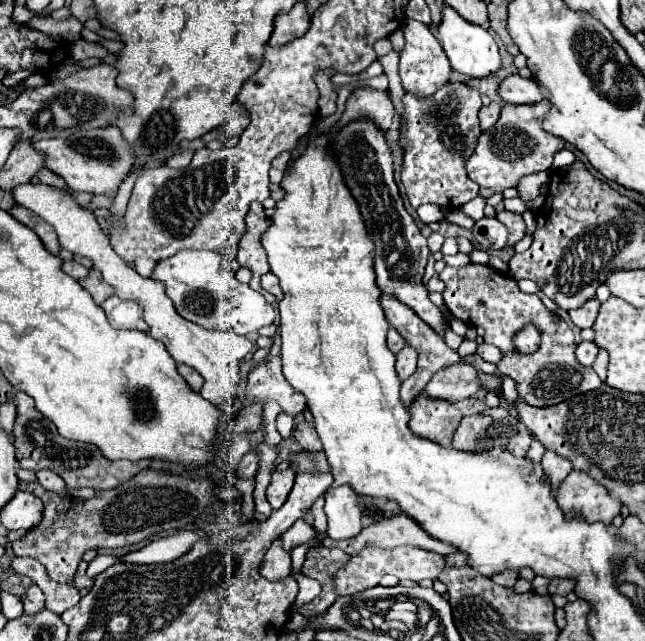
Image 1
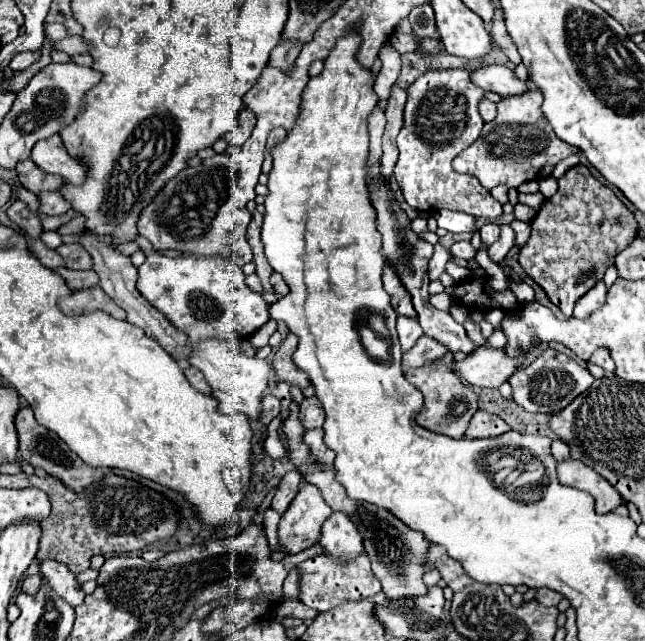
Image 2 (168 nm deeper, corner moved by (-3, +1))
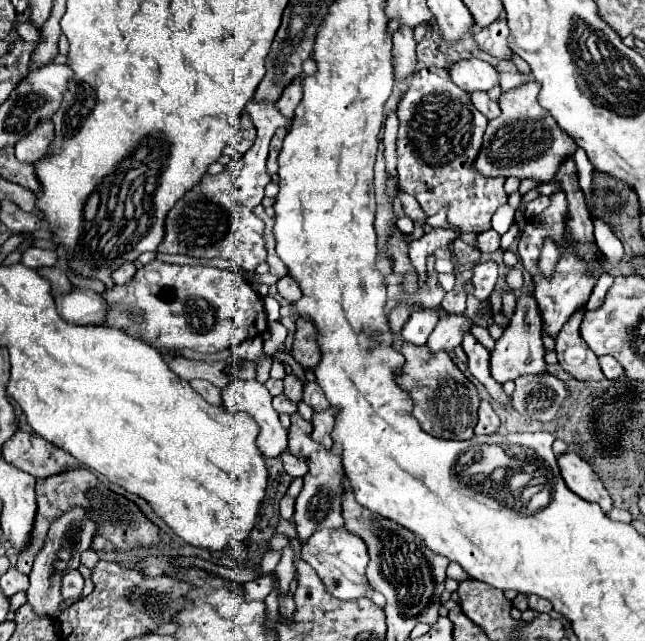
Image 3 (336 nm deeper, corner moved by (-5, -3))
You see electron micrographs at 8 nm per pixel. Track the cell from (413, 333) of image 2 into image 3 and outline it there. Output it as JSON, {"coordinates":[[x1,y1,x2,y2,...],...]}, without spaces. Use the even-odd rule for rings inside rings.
{"coordinates":[[419,310,413,312,409,322,403,328,403,340,413,342,417,346,423,346,431,334,431,330,437,326,439,322,439,312,437,310]]}

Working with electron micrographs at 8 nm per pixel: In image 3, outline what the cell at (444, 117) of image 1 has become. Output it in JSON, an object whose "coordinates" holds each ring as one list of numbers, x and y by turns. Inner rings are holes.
{"coordinates":[[423,68,413,74,409,90,401,96,397,106,399,120,399,138,397,138,397,170,403,192,411,194,425,216,437,214,441,208,447,208,447,222,457,226,459,232,485,232,491,228,491,216,495,210,507,202,507,192,503,188,505,178,483,176,473,170,473,162,483,144,483,132,487,118,473,106,469,94,455,86,445,68]]}

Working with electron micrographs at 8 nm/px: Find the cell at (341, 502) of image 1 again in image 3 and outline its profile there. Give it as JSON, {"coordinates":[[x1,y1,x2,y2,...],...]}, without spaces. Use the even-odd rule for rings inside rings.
{"coordinates":[[345,528,315,532,315,536,311,536,307,542,301,542,301,558,317,572,319,580,323,586,327,586,327,592,331,596,349,602,371,594,371,586,365,576,365,568,369,564,367,546,359,536,347,532]]}

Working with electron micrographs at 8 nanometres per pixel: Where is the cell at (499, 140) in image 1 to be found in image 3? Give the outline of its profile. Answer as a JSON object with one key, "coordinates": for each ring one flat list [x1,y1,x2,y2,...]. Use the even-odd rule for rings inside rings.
{"coordinates":[[527,80,513,90,501,92,497,100,501,106,501,116,489,120,483,148,473,164,475,170,485,176,517,176,519,180,535,178,539,182,551,182,563,160,575,152,577,144,567,134,563,134,555,118,551,118,551,114,539,106,537,94,539,84,533,80]]}

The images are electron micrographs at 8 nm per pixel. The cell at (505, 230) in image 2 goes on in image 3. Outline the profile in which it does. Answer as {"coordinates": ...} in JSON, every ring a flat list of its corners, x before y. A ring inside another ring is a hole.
{"coordinates":[[481,262,473,268,473,296,479,300,487,300,493,292,497,282,497,264,495,262]]}

